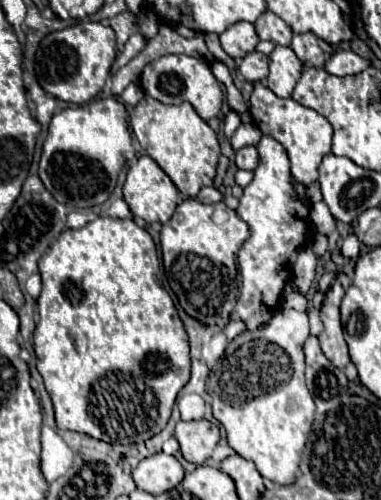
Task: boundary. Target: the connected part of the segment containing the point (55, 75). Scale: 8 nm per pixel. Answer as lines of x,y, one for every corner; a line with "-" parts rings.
80,22
76,26
48,34
36,52
36,76
40,86
66,102
84,104
94,98
106,82
116,58
116,34
100,22

